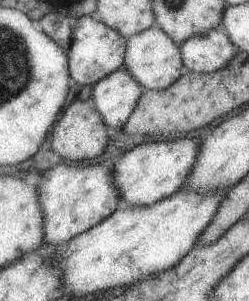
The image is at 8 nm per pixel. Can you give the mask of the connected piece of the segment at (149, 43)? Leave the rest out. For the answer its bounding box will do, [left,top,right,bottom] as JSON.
[127,26,190,90]

